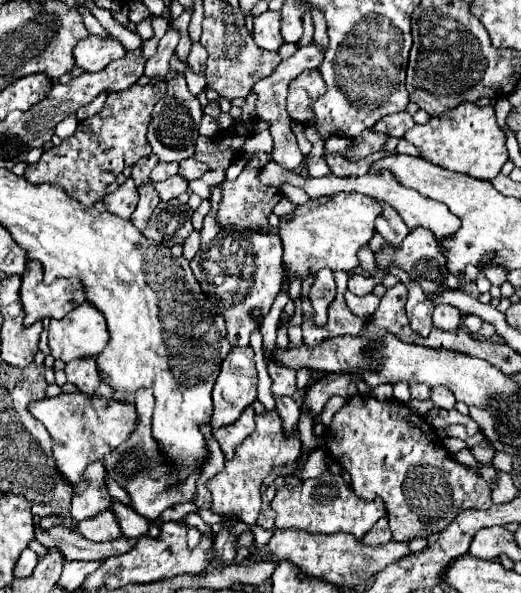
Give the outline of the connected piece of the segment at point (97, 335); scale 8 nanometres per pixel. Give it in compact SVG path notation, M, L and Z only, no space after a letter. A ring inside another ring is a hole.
M83 302L63 320L51 320L49 326L51 354L63 362L99 356L107 340L109 332L103 314L91 302Z

